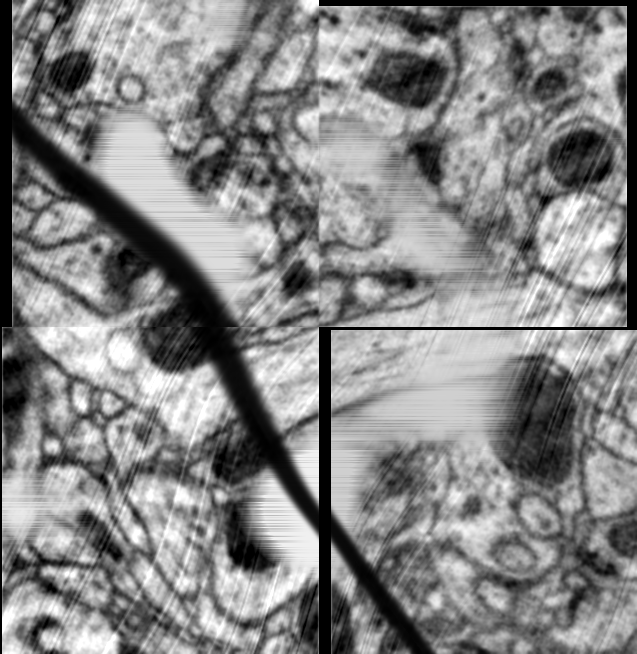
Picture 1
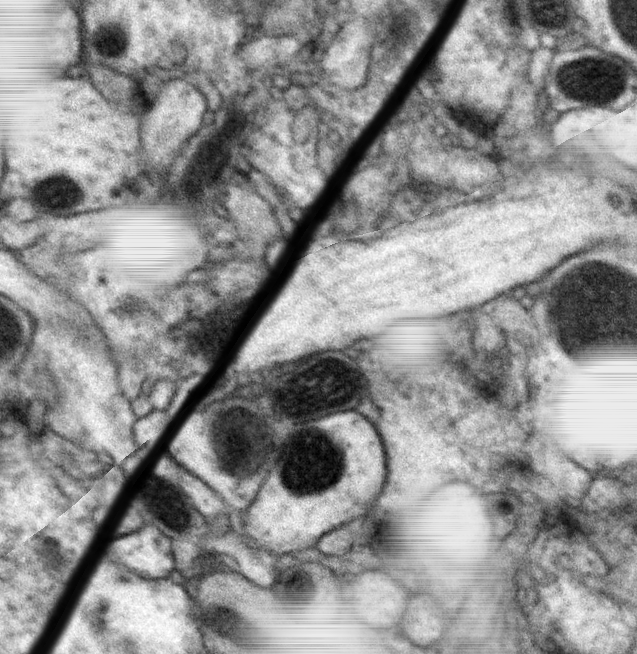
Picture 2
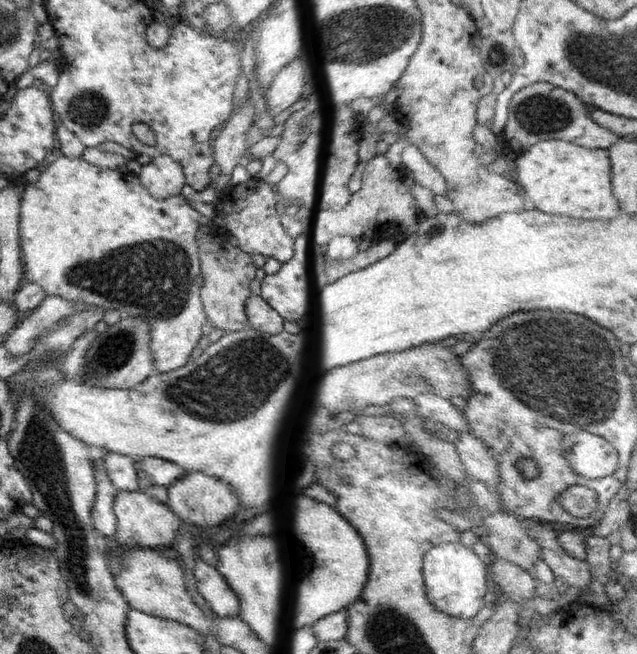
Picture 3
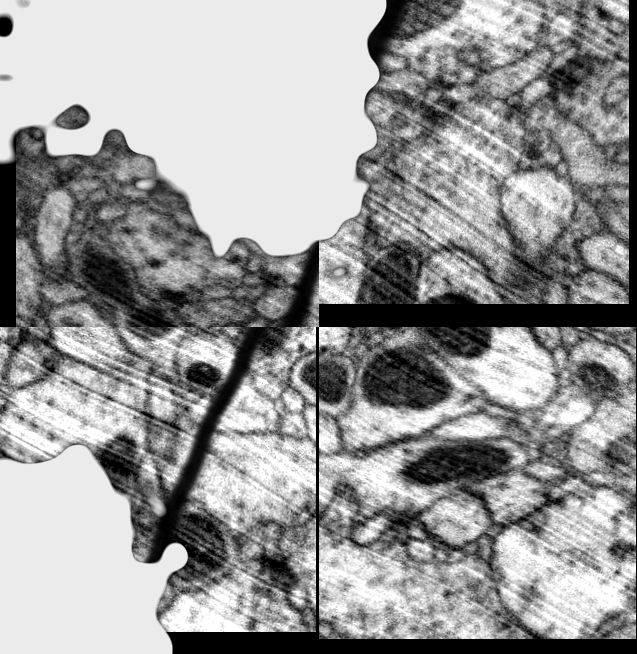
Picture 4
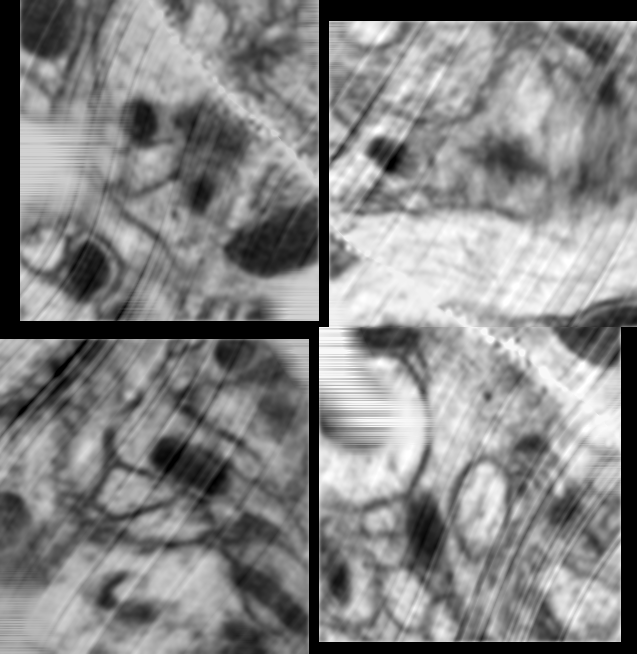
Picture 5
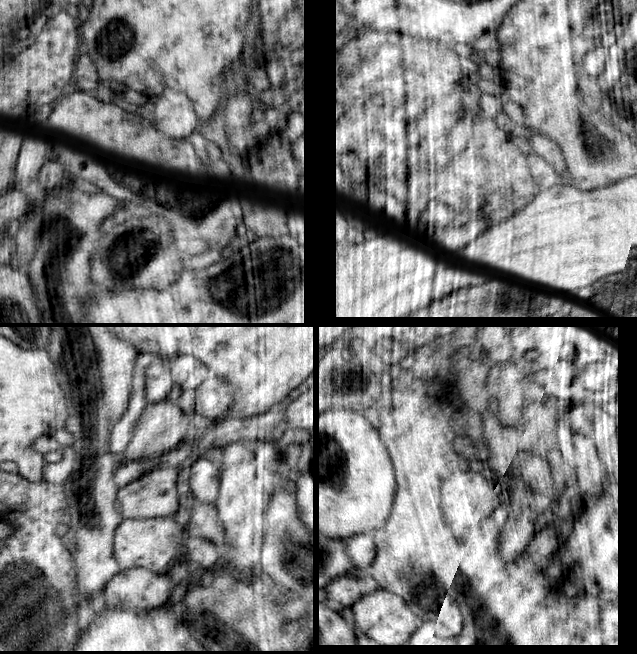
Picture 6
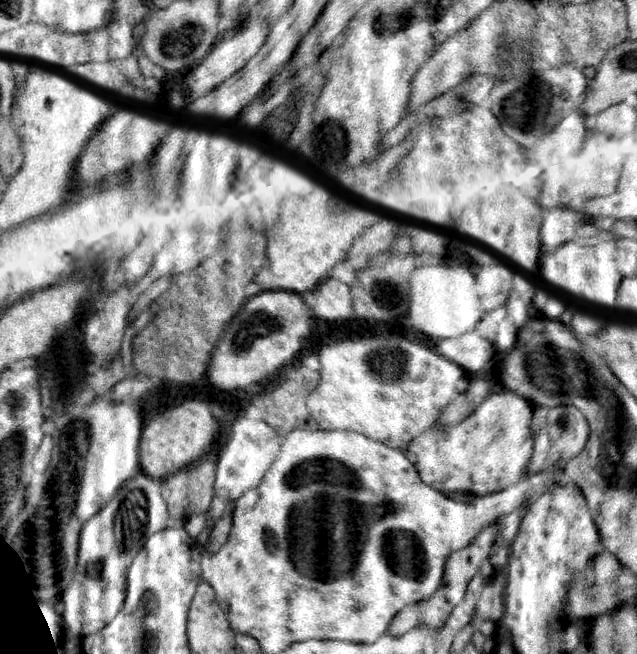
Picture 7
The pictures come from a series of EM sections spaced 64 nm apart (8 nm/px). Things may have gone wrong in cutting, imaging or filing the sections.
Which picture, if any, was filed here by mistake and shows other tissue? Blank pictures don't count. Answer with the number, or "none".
7

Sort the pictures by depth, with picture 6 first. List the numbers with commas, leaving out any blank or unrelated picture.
6, 3, 1, 5, 2, 4

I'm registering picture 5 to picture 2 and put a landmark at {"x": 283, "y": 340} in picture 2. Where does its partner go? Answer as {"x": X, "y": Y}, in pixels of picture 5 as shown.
{"x": 361, "y": 311}

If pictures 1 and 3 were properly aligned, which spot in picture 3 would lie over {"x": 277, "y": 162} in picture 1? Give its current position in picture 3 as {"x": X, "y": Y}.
{"x": 277, "y": 173}

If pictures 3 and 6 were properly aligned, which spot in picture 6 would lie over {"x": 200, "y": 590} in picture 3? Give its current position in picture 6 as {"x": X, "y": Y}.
{"x": 194, "y": 485}

